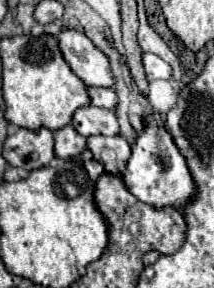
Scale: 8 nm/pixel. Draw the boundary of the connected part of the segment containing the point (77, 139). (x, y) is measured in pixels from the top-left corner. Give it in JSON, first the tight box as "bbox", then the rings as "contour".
{"bbox":[55,126,87,160],"contour":[[[65,126],[55,132],[55,156],[65,160],[65,158],[75,158],[79,156],[87,146],[87,138],[77,134],[73,126]]]}

